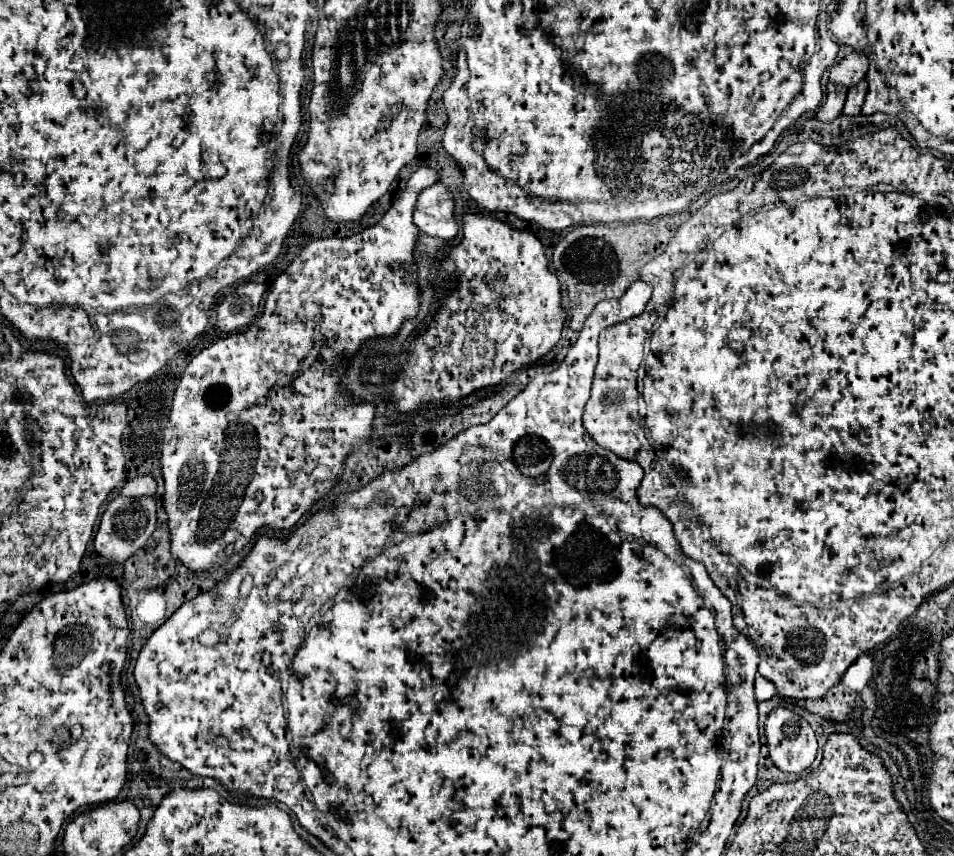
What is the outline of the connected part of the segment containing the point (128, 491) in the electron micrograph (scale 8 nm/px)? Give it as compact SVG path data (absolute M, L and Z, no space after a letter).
M138 476L134 480L128 480L120 492L122 496L130 498L142 498L142 496L154 496L156 494L156 482L152 476Z

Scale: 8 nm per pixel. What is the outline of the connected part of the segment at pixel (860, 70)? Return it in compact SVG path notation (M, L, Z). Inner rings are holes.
M850 52L842 62L830 68L830 82L840 84L844 88L856 86L860 80L864 80L868 70L868 56L862 52Z

